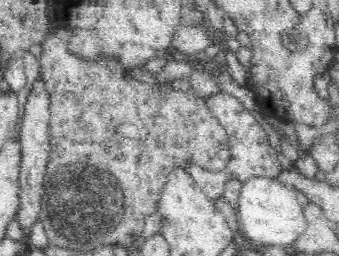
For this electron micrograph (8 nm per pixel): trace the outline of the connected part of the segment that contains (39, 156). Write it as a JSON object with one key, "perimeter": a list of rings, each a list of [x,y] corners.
{"perimeter":[[[40,72],[36,76],[36,82],[32,84],[30,94],[26,96],[24,114],[19,118],[20,122],[16,133],[22,150],[19,162],[20,210],[16,220],[25,226],[25,230],[28,232],[30,232],[34,223],[40,219],[44,173],[47,168],[48,152],[51,150],[51,135],[48,130],[48,120],[51,118],[49,96],[45,89],[43,73]]]}

